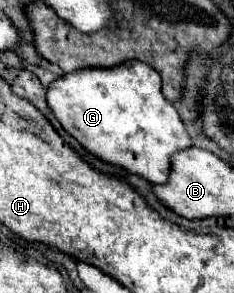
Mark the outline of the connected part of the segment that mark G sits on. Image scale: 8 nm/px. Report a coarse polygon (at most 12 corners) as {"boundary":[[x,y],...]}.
{"boundary":[[139,61],[61,75],[47,105],[107,165],[167,183],[191,147]]}

